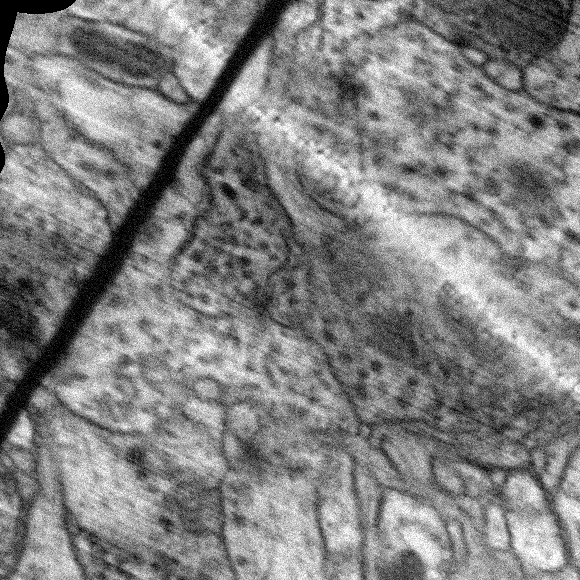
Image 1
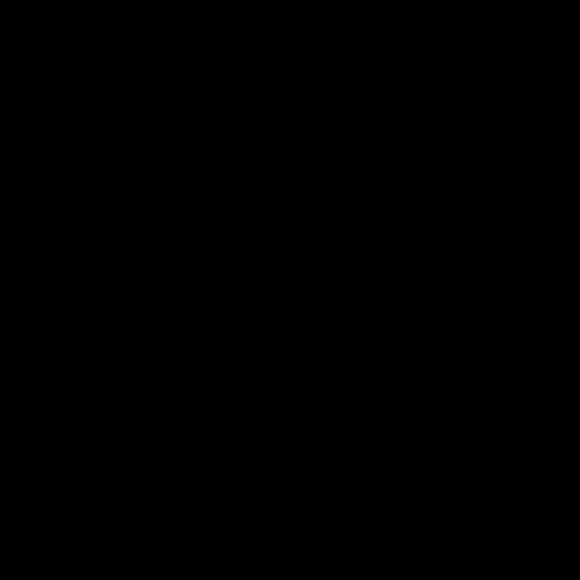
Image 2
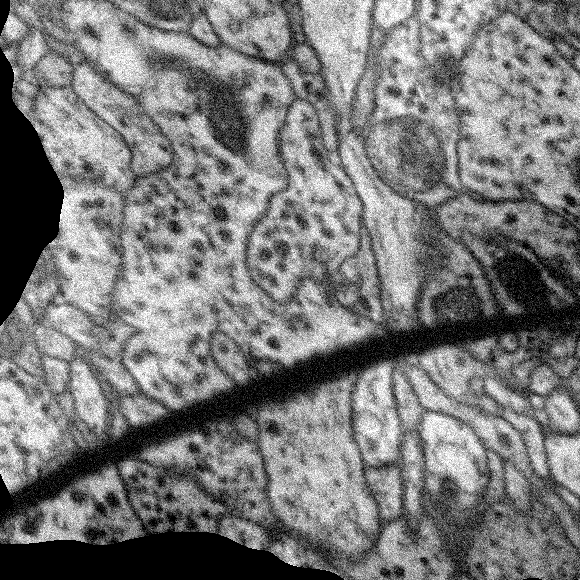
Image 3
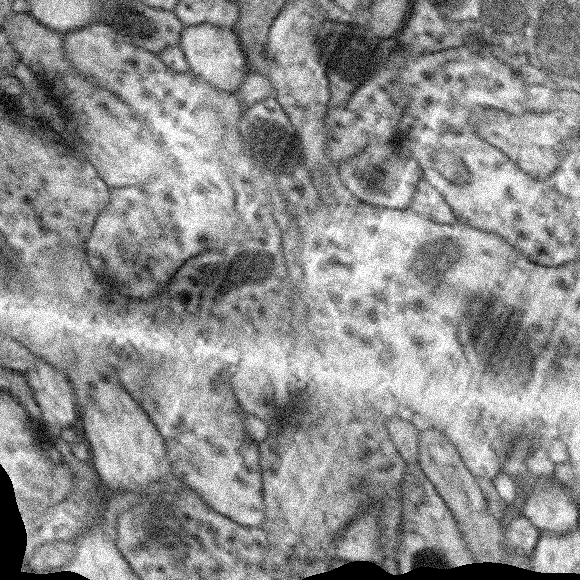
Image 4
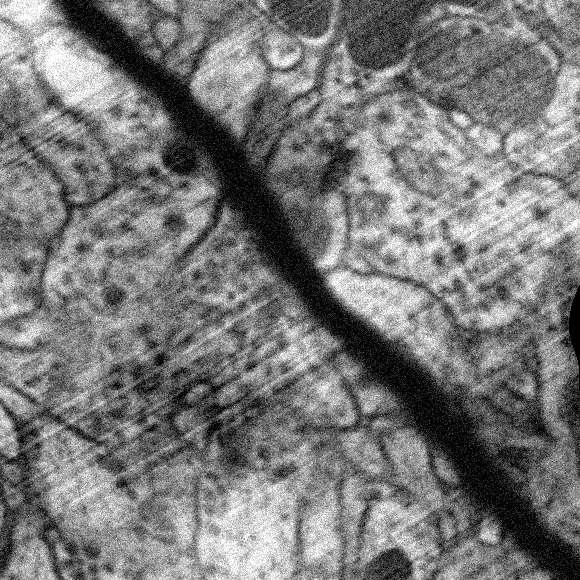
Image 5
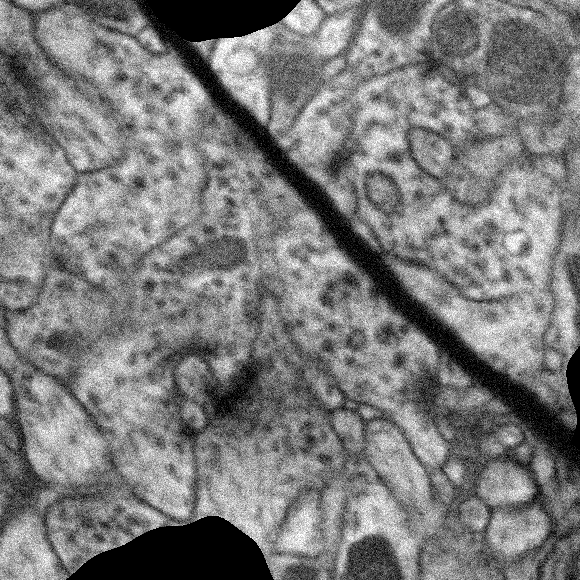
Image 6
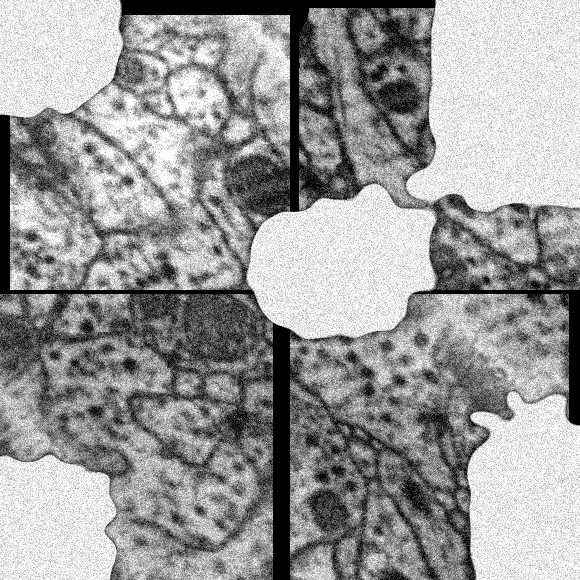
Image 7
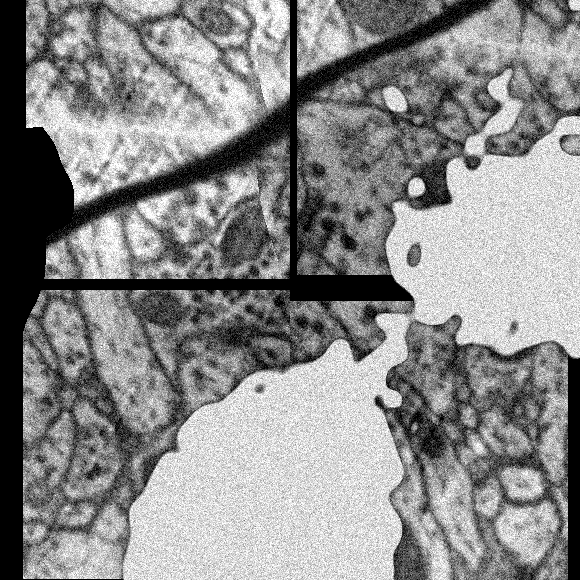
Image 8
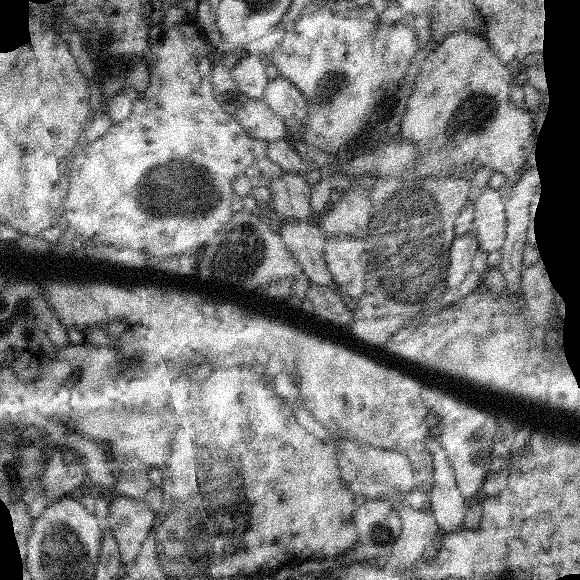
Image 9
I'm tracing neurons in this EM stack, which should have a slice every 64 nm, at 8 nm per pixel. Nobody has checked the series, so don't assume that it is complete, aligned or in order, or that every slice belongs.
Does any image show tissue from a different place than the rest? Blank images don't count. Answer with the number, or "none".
9

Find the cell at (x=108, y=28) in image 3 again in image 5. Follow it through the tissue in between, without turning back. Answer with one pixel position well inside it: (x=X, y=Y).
(x=112, y=261)

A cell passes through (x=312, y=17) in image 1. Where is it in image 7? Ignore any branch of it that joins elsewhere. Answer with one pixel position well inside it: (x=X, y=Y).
(x=42, y=300)

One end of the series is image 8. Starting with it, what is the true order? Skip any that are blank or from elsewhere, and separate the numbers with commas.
8, 7, 4, 6, 5, 1, 3

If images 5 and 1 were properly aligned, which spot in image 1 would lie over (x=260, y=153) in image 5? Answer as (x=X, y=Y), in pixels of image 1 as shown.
(x=282, y=77)

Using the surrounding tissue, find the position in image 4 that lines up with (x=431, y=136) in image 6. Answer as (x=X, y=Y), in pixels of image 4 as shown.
(x=489, y=110)

